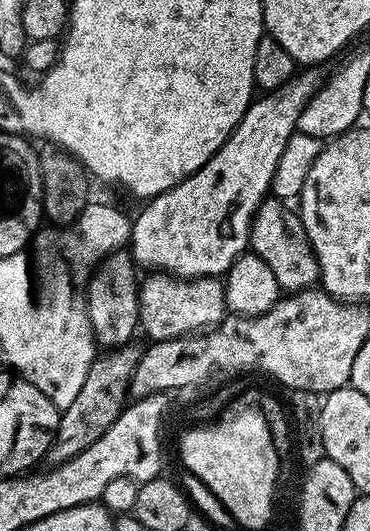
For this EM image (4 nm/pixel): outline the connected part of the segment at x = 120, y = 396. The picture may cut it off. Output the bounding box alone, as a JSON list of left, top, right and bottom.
[44,344,140,467]

